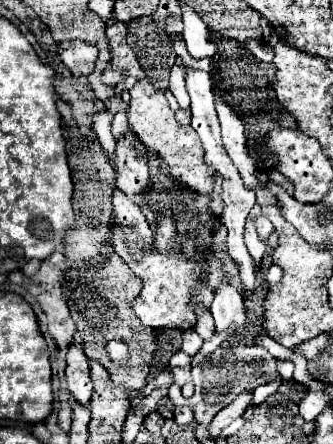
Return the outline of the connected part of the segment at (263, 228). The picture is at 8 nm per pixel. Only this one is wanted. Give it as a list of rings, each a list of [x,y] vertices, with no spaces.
[[[254,205],[254,209],[252,209],[252,215],[256,217],[256,231],[258,231],[258,237],[260,237],[260,241],[268,241],[268,237],[270,237],[270,233],[274,231],[274,227],[272,227],[272,223],[268,221],[268,219],[264,219],[262,215],[260,215],[260,209],[258,209],[258,205]]]

